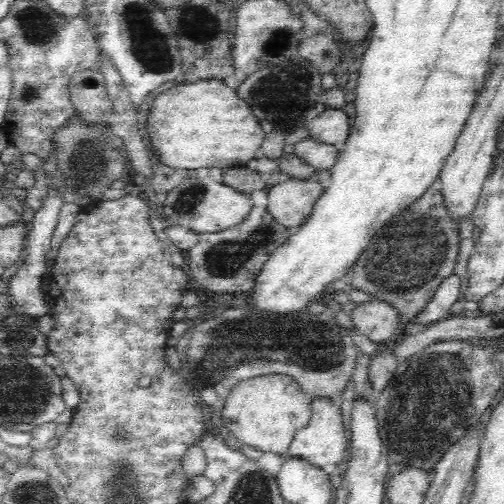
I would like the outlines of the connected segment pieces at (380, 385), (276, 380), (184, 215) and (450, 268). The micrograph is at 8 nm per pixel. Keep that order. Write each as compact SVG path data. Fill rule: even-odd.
M398 337L383 347L382 351L370 359L368 379L374 392L379 394L390 388L393 378L396 376L399 361L392 354L392 348L396 346Z
M288 375L258 376L238 382L228 395L222 408L222 422L230 430L229 434L236 442L250 446L265 454L286 455L297 430L304 428L311 417L313 396L304 393L301 387Z
M210 175L204 178L194 176L180 182L172 188L162 204L164 216L174 226L189 228L196 234L222 232L226 228L232 228L248 218L252 207L250 195L229 187L222 181L214 181Z
M427 188L402 216L396 216L354 264L351 284L374 299L384 300L400 315L401 330L433 299L444 279L454 274L458 256L458 224L445 210L442 188Z

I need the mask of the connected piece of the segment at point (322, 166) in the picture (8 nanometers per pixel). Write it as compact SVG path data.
M306 138L294 143L293 154L302 159L308 166L315 168L316 172L329 171L335 163L339 149L339 146Z

